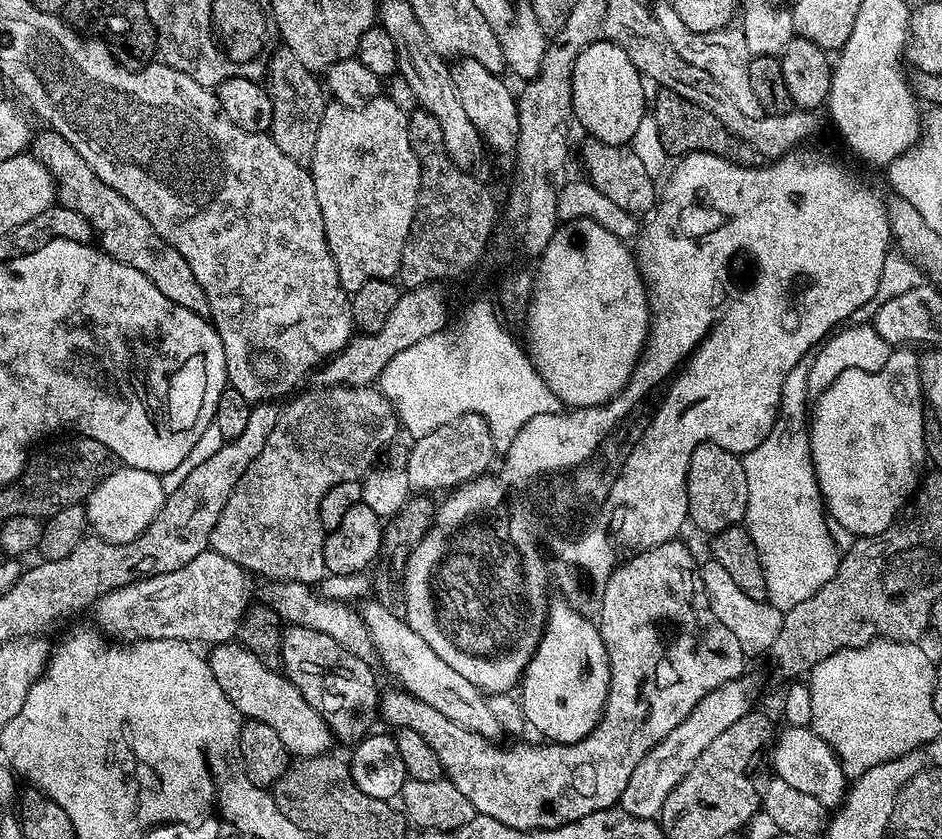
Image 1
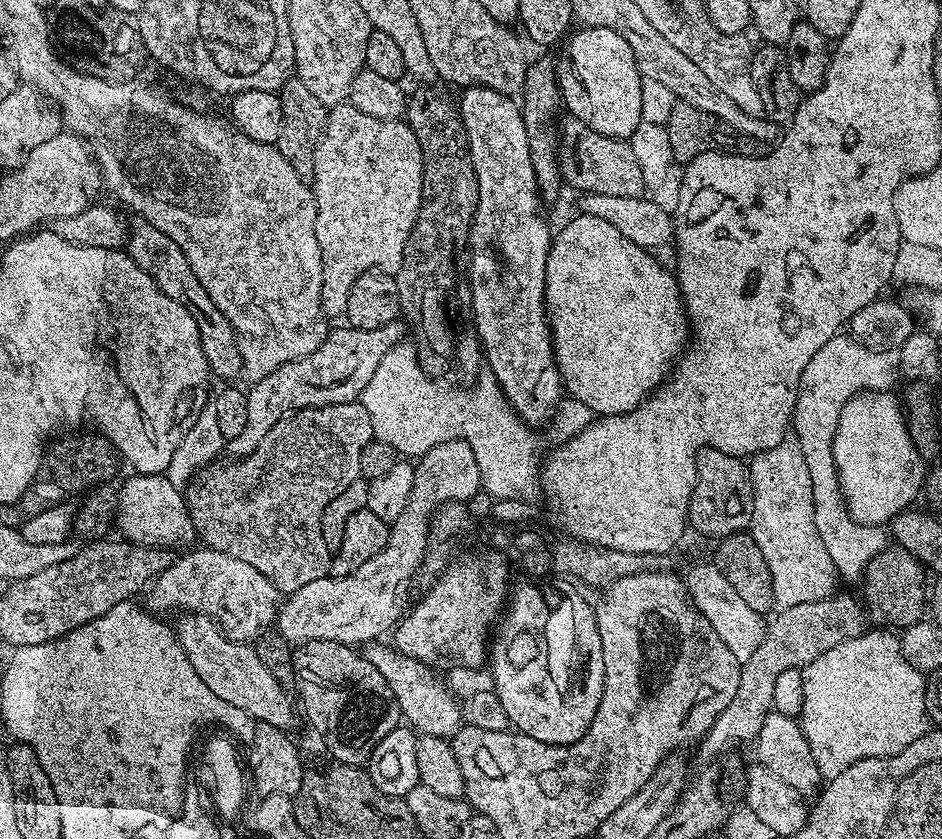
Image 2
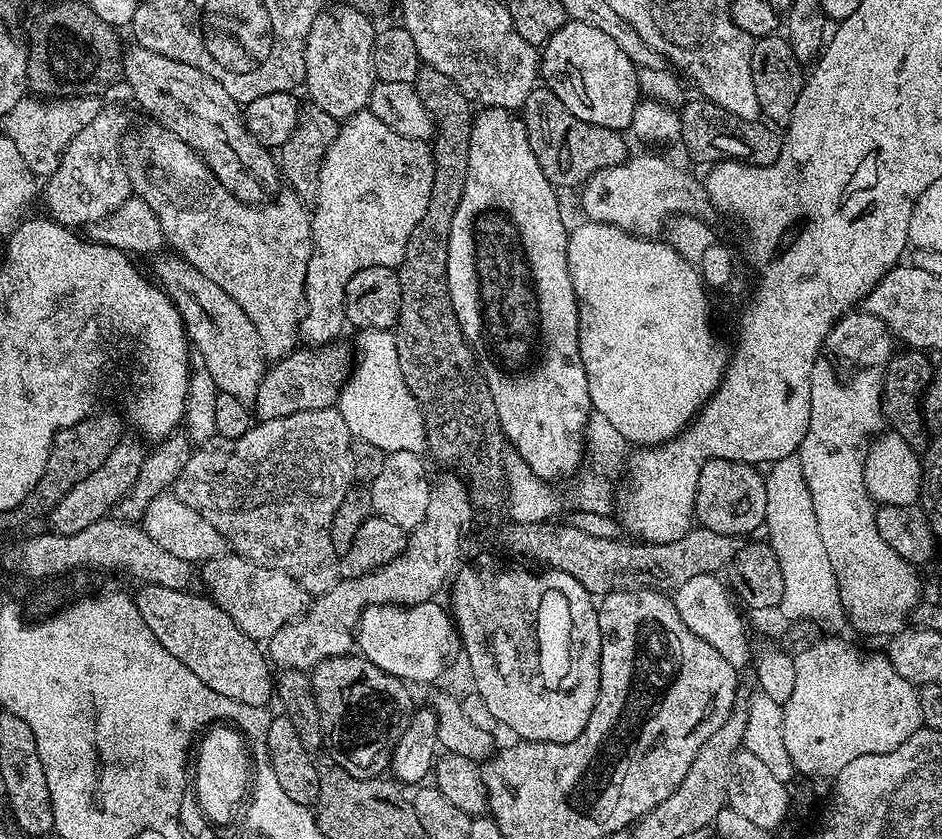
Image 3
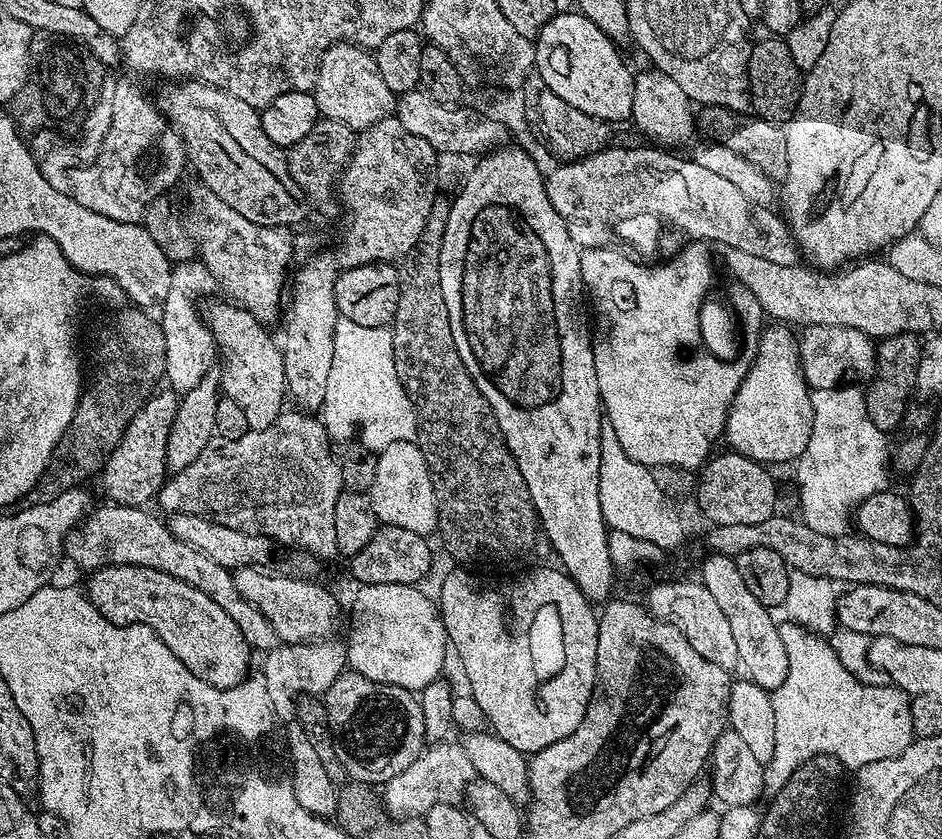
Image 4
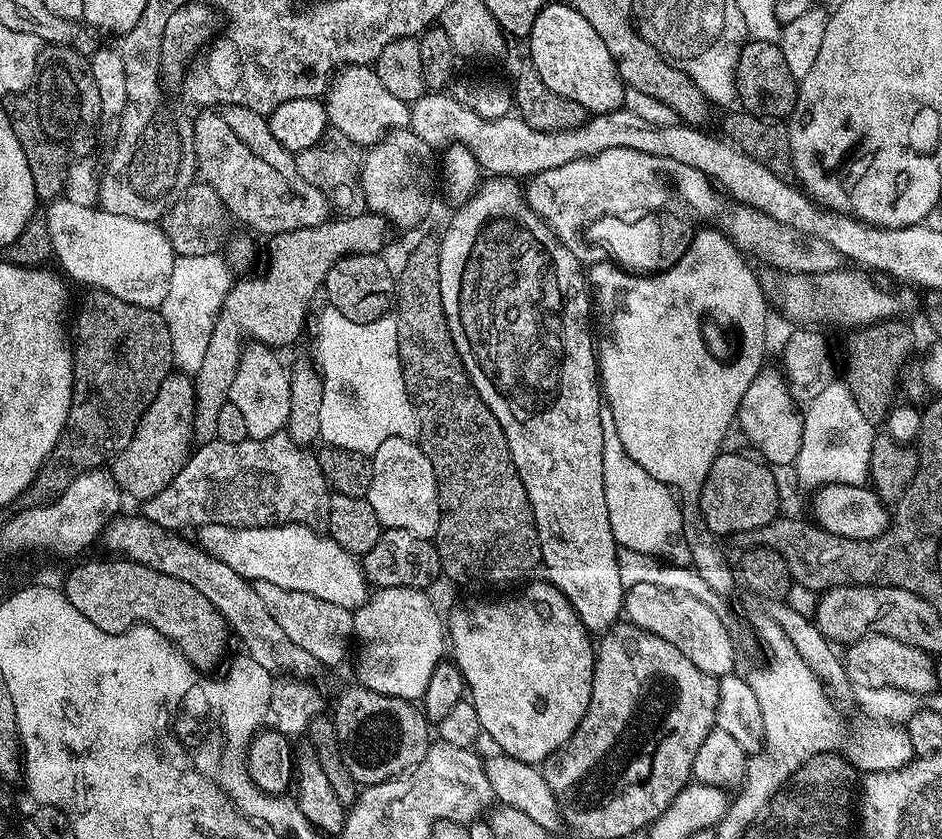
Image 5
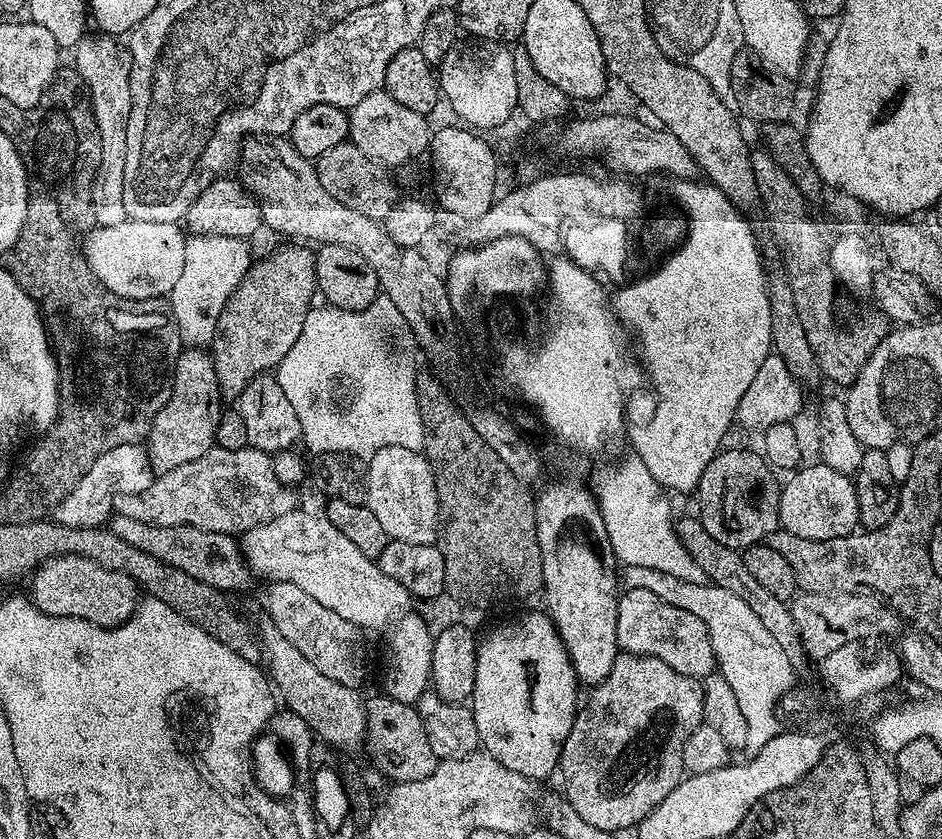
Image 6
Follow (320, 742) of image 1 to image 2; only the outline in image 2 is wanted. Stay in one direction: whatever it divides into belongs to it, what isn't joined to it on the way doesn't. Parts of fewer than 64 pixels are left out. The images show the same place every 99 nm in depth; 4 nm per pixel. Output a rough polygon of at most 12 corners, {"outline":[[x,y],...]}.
{"outline":[[209,616],[174,624],[192,672],[253,721],[291,729],[293,697]]}

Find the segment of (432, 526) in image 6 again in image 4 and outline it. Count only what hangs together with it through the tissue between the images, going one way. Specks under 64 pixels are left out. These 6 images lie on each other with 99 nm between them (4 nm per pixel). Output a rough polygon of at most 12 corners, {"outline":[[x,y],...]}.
{"outline":[[390,442],[370,490],[381,525],[435,533],[440,505],[419,444]]}

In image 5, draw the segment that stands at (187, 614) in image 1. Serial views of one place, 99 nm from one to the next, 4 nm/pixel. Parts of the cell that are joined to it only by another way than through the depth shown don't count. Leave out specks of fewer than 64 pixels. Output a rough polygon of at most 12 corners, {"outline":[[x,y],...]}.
{"outline":[[255,581],[294,646],[340,664],[352,612],[314,594]]}

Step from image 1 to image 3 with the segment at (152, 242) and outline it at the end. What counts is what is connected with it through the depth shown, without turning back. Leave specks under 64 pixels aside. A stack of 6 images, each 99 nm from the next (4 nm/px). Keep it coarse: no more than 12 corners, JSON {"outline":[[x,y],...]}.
{"outline":[[175,250],[151,257],[217,392],[266,371],[246,312]]}

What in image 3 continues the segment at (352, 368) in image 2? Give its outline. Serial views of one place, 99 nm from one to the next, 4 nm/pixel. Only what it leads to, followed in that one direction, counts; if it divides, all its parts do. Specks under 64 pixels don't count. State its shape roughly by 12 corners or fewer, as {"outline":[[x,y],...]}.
{"outline":[[304,346],[265,371],[254,412],[273,420],[333,407],[354,356]]}

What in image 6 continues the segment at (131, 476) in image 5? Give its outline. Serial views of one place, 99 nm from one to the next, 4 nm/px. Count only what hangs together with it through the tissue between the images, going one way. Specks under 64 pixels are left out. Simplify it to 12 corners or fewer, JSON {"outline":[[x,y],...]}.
{"outline":[[185,347],[146,437],[153,473],[216,443],[222,397],[211,355]]}

